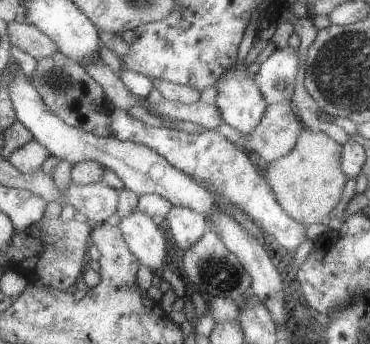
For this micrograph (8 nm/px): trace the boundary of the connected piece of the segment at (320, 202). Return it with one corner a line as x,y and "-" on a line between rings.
304,127
294,148
287,155
268,162
267,181
278,204
290,218
313,231
322,230
329,213
340,201
348,181
340,163
341,145
326,133

